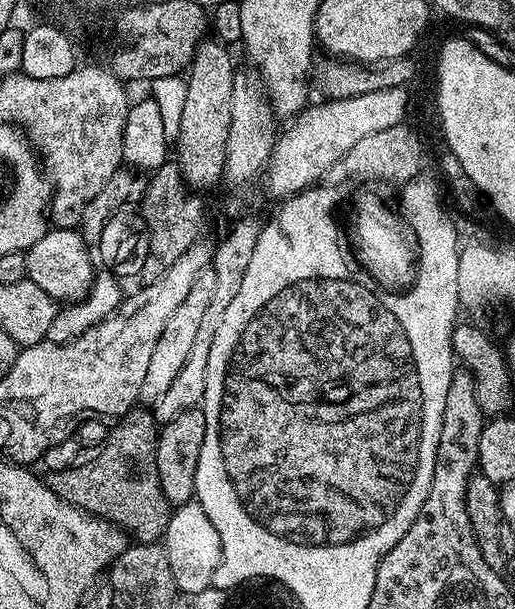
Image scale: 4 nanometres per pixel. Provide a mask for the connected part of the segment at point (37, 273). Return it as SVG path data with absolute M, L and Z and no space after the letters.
M51 227L44 238L27 248L25 253L26 279L36 282L36 286L54 301L77 302L89 294L96 275L96 260L78 228Z

